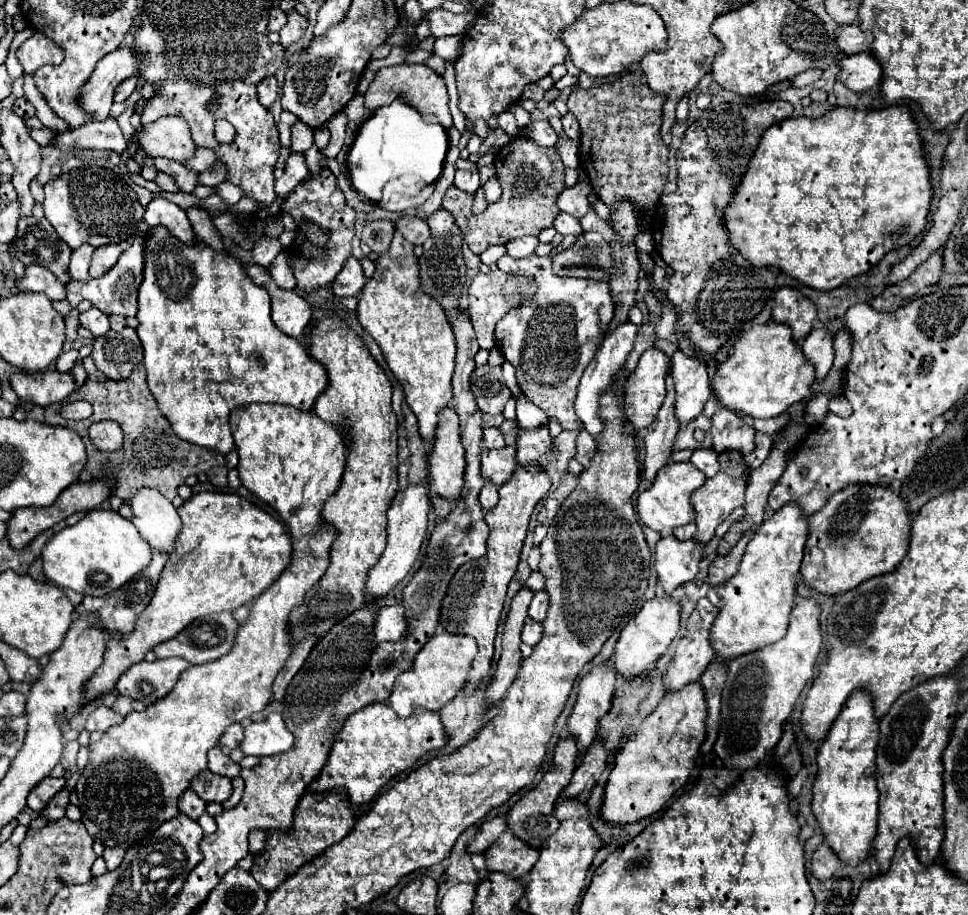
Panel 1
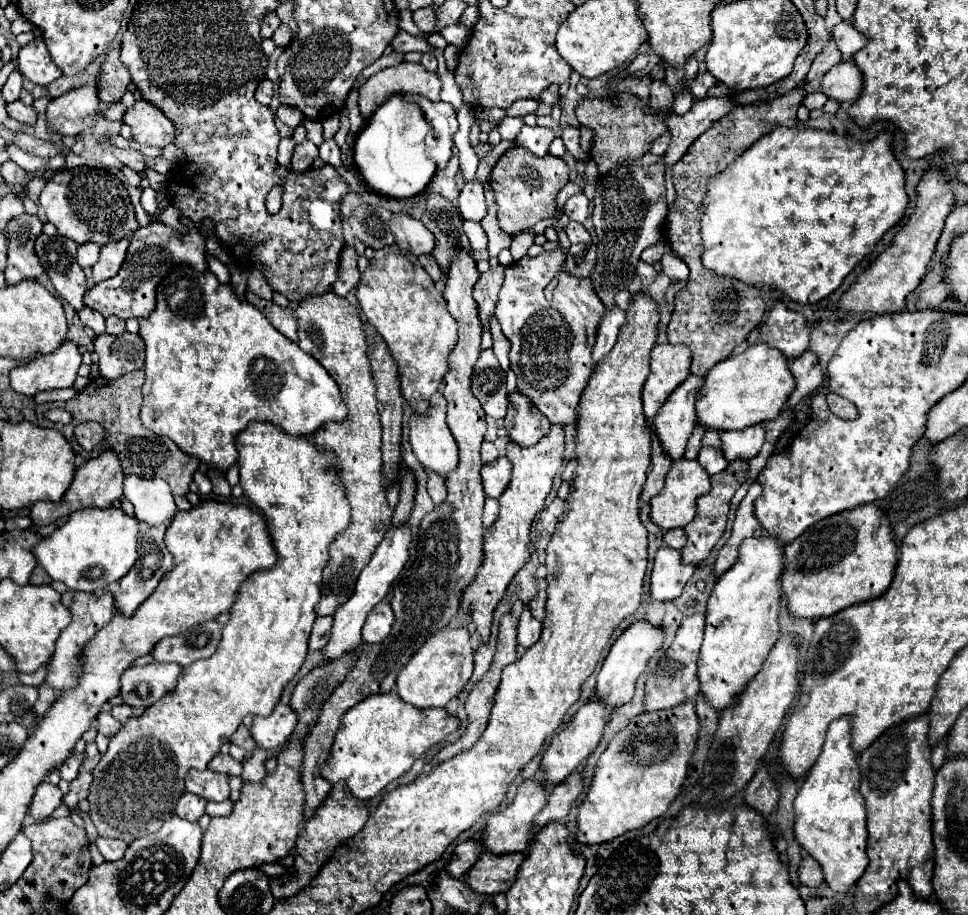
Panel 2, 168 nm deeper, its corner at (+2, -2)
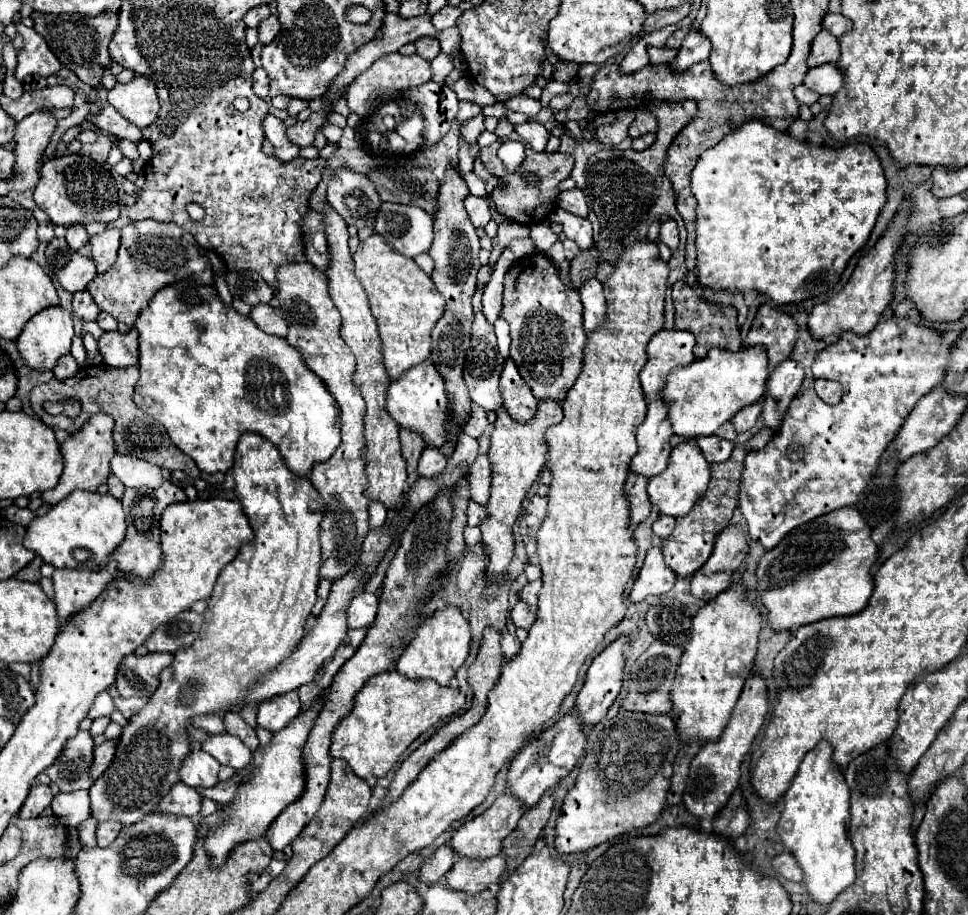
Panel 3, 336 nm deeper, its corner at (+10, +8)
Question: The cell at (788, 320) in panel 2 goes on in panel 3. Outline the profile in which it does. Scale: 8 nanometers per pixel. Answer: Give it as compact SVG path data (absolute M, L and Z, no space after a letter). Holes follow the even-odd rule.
M761 304L745 344L747 346L763 344L769 354L769 364L777 366L785 358L789 358L795 340L797 340L795 320L789 314L779 312L769 304Z

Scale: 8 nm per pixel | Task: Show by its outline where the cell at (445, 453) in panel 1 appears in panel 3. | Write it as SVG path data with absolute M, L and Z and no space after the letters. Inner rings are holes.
M427 360L421 366L409 368L397 382L391 382L387 390L387 412L401 426L423 438L429 448L441 448L445 444L445 410L447 394L441 374L435 370L433 362Z

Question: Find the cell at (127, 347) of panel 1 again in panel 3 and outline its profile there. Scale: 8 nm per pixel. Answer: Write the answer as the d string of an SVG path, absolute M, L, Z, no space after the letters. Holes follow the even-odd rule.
M103 332L99 338L99 354L105 366L133 366L139 360L139 332Z

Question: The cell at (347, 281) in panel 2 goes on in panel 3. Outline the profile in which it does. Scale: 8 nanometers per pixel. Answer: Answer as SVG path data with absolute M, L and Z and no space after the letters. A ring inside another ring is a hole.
M309 210L305 220L301 222L301 230L305 236L305 254L313 266L321 272L327 272L331 262L331 250L325 238L325 222L323 214L317 210Z

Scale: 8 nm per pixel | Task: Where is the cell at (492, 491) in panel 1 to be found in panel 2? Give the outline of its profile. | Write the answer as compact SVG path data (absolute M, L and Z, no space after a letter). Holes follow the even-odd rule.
M487 498L485 500L485 510L483 510L483 528L493 526L497 516L499 516L499 502L493 500L493 498Z

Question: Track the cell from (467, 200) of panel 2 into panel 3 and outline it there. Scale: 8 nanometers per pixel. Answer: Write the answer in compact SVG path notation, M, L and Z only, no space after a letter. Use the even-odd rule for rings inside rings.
M467 194L465 196L465 210L471 218L471 222L477 226L477 228L483 228L487 226L487 222L491 220L491 212L489 212L489 206L483 198L477 198L473 194Z

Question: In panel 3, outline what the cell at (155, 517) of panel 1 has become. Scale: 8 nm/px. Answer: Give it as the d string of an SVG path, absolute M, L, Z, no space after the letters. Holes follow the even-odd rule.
M115 454L111 460L111 472L133 490L157 490L163 482L163 470L159 466L133 456Z

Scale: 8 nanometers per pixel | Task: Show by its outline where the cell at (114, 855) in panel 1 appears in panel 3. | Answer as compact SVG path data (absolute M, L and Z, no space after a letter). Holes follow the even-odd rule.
M101 822L99 826L97 826L97 846L99 848L107 848L115 838L117 838L117 834L119 834L119 830L121 830L123 826L119 824L119 822Z

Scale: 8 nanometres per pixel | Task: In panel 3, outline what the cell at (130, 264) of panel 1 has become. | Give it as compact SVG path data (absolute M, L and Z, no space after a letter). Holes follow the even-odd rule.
M141 220L131 222L121 230L121 248L117 262L107 270L107 274L97 274L97 278L89 282L87 290L93 294L93 300L101 310L109 312L117 322L133 326L137 314L149 304L155 292L181 278L193 278L199 284L213 284L213 270L207 258L207 250L201 250L201 246L193 242L193 236L181 230L177 224Z

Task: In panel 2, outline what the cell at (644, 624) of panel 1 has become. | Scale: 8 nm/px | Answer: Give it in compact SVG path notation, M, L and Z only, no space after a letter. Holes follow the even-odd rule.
M635 622L631 624L611 646L599 674L597 674L597 698L607 704L609 708L619 708L627 704L633 698L635 692L635 680L639 678L641 672L645 672L649 660L655 656L655 652L663 646L665 632L661 628L651 626L649 622Z

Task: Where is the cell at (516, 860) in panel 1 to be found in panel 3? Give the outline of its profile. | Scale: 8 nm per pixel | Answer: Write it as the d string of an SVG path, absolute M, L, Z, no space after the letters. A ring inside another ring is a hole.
M503 852L487 860L461 856L445 874L445 880L447 880L447 886L453 890L465 890L469 894L477 894L477 892L487 890L489 884L497 884L503 872L505 872Z

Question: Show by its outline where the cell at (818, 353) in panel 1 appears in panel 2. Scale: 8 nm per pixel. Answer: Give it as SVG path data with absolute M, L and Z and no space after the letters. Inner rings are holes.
M809 350L805 354L801 354L797 360L791 360L789 370L795 378L795 390L791 392L785 408L793 410L809 394L813 394L817 390L817 386L823 382L823 372L821 372L821 366L819 366L815 354L809 352Z

